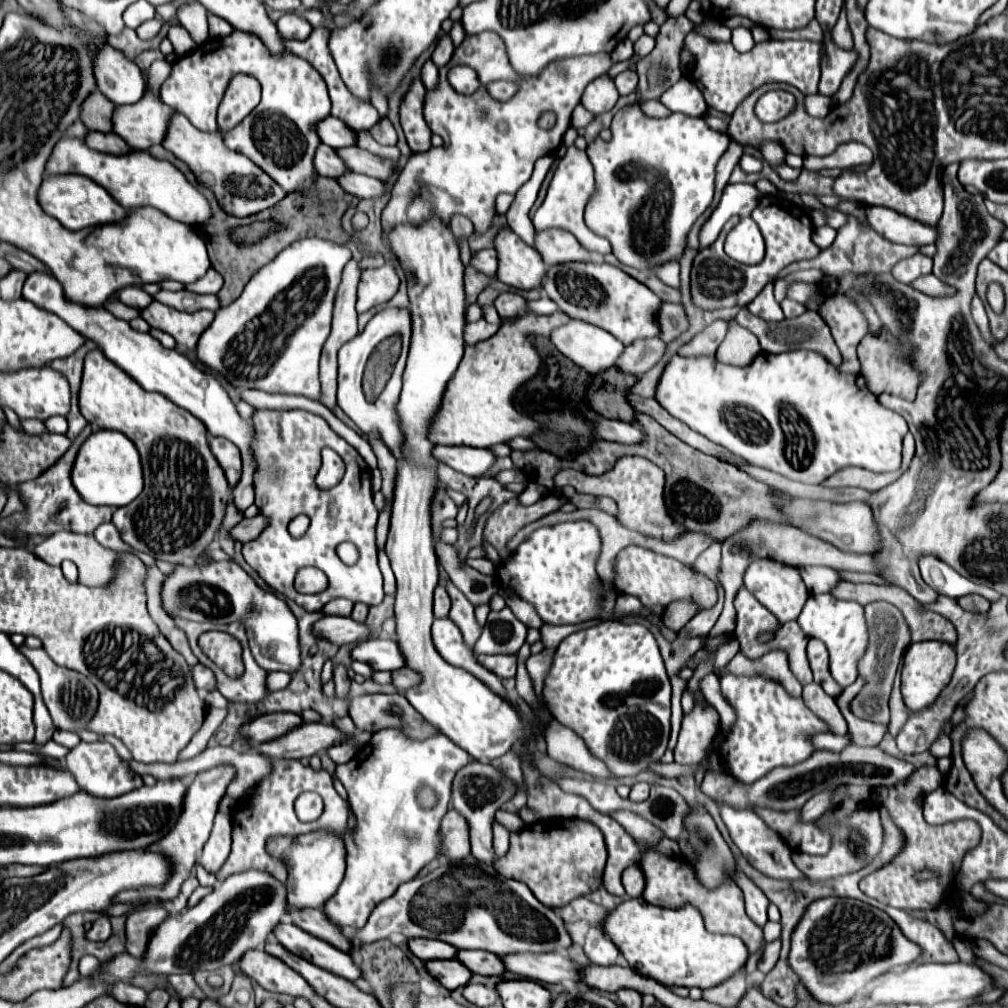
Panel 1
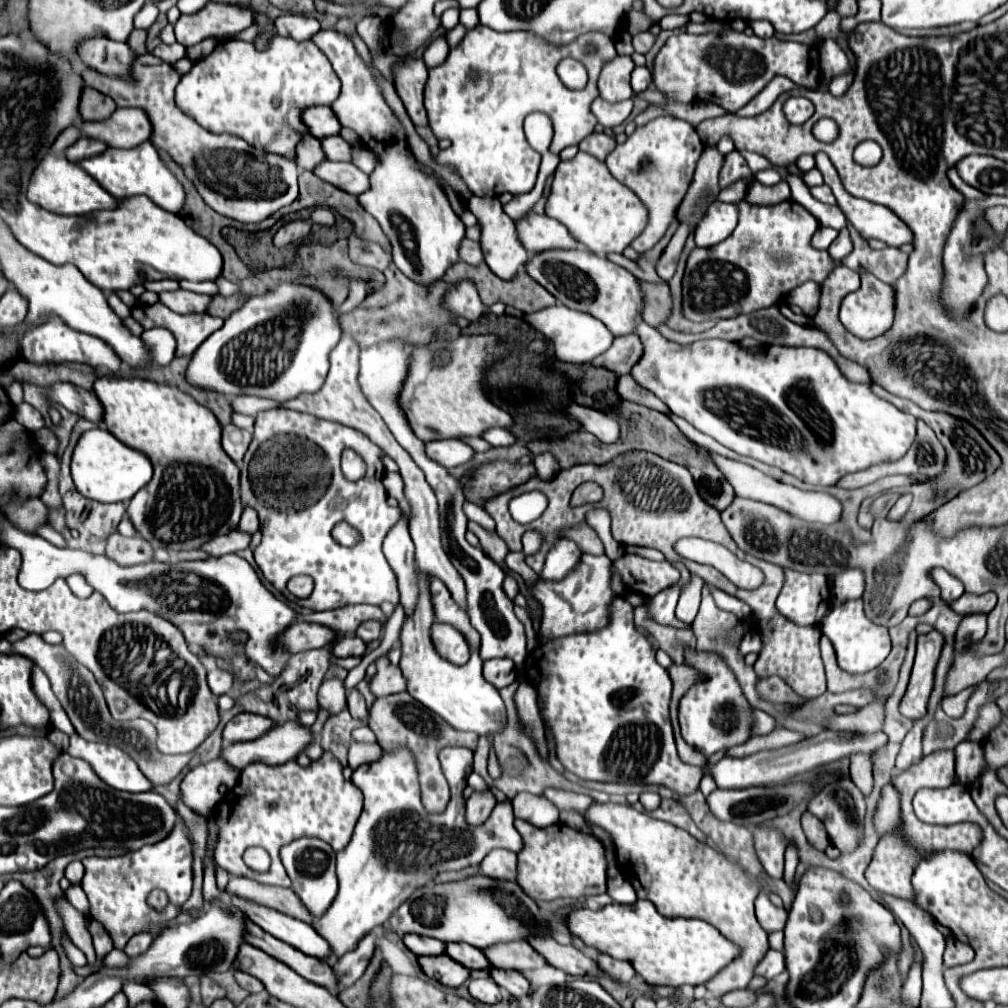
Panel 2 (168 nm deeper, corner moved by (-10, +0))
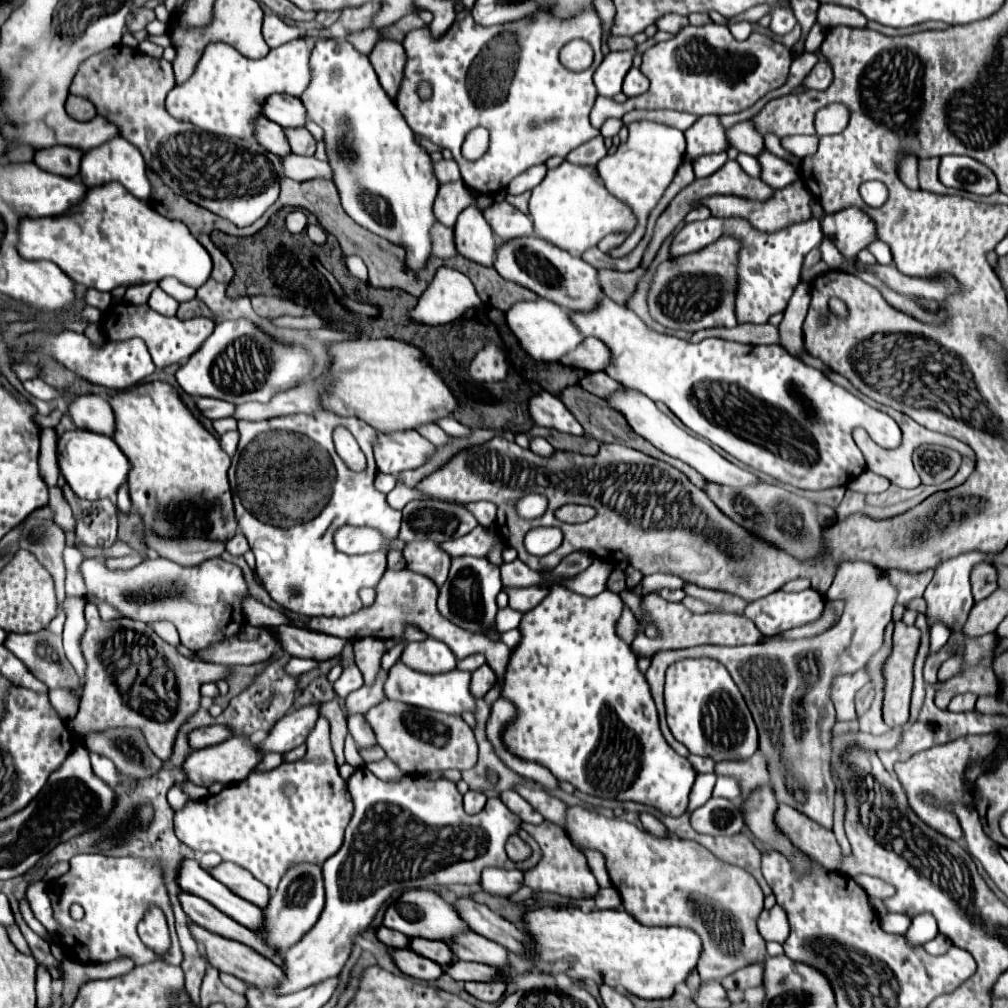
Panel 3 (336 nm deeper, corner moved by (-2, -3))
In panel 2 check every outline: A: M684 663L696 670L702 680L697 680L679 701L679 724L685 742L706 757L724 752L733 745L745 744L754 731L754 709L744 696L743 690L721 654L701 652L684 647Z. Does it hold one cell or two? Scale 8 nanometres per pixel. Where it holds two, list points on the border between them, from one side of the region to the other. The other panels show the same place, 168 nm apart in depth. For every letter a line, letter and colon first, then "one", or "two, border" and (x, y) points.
A: one

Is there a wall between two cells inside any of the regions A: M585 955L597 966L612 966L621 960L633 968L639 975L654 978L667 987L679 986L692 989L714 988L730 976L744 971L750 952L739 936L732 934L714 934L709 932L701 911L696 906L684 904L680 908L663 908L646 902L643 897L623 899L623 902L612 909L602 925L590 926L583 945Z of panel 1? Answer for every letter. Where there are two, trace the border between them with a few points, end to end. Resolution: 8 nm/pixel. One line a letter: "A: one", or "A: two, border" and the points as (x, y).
A: two, border (602, 925), (603, 932), (619, 951), (622, 959)

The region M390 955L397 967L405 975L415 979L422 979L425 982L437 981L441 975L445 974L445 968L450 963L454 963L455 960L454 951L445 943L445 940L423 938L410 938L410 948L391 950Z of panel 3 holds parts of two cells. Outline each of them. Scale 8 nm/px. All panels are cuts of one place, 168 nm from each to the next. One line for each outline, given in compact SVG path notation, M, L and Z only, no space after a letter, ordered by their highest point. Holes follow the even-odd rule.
M410 938L410 949L418 955L439 963L443 968L447 968L455 960L454 951L445 943L445 940Z
M410 948L391 950L390 955L400 971L409 977L428 982L437 981L441 975L445 974L445 968L439 963L418 955Z

